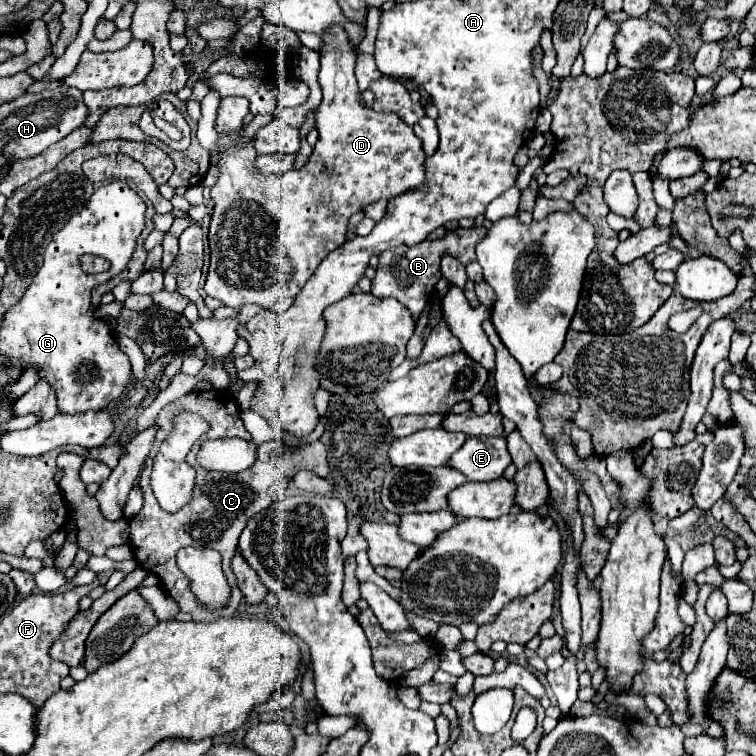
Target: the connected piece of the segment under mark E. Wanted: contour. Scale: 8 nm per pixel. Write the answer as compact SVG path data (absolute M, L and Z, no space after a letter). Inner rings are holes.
M472 436L464 446L452 454L448 466L464 474L472 482L486 482L502 476L504 468L512 462L506 438L502 436Z

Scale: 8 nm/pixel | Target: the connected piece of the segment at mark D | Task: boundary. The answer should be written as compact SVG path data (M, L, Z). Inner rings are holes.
M340 24L330 26L322 36L320 52L320 72L318 84L322 88L322 104L316 112L316 130L320 134L318 144L314 146L314 154L310 162L302 170L290 170L282 176L276 174L258 174L254 170L254 139L246 140L238 148L228 148L220 156L220 178L218 184L212 186L214 200L214 216L210 222L210 250L212 260L210 268L226 268L226 270L208 270L206 278L206 294L222 300L226 306L242 306L242 304L258 304L266 310L272 308L276 300L294 298L308 278L316 272L318 264L338 246L344 244L346 224L354 212L360 212L366 204L376 202L380 198L396 198L398 194L412 190L422 182L422 162L426 156L422 154L422 142L406 126L396 114L378 114L368 106L358 102L358 86L354 76L356 52L354 44L348 40L346 30ZM272 238L282 238L284 254L268 254L274 242Z

